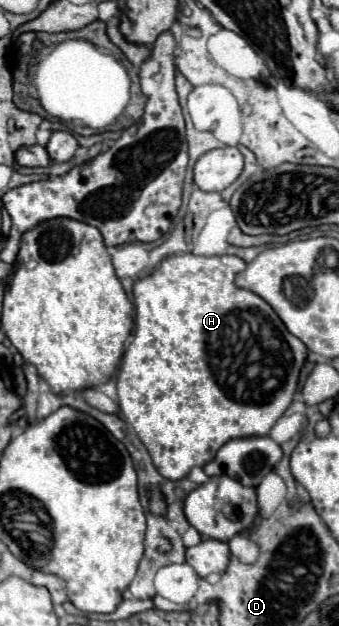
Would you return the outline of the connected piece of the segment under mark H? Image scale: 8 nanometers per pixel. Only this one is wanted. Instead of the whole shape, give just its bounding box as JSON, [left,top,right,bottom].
[117,253,307,481]

